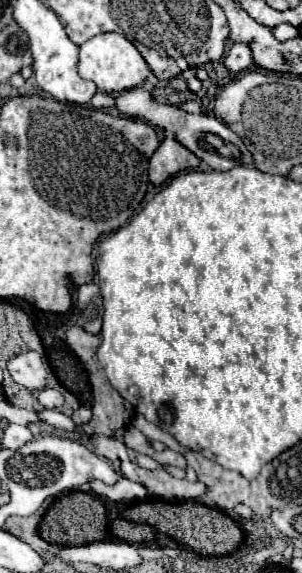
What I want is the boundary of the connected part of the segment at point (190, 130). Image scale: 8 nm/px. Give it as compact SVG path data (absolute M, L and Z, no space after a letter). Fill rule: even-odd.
M131 89L121 93L115 99L115 107L129 117L137 117L137 119L145 119L165 131L171 131L179 143L183 143L191 153L195 153L201 161L205 161L211 169L215 171L229 171L237 165L251 165L253 157L247 151L245 143L241 141L241 137L237 137L237 133L233 133L223 121L215 119L215 117L207 117L207 115L193 115L193 113L185 113L173 105L161 105L157 103L149 91L145 89Z

